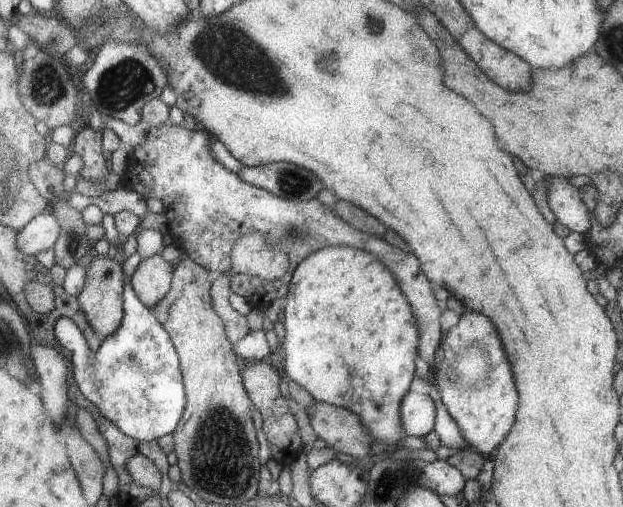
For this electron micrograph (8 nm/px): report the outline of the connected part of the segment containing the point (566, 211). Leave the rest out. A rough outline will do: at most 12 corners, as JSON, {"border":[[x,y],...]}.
{"border":[[551,178],[548,204],[561,224],[586,234],[593,214],[580,189]]}

